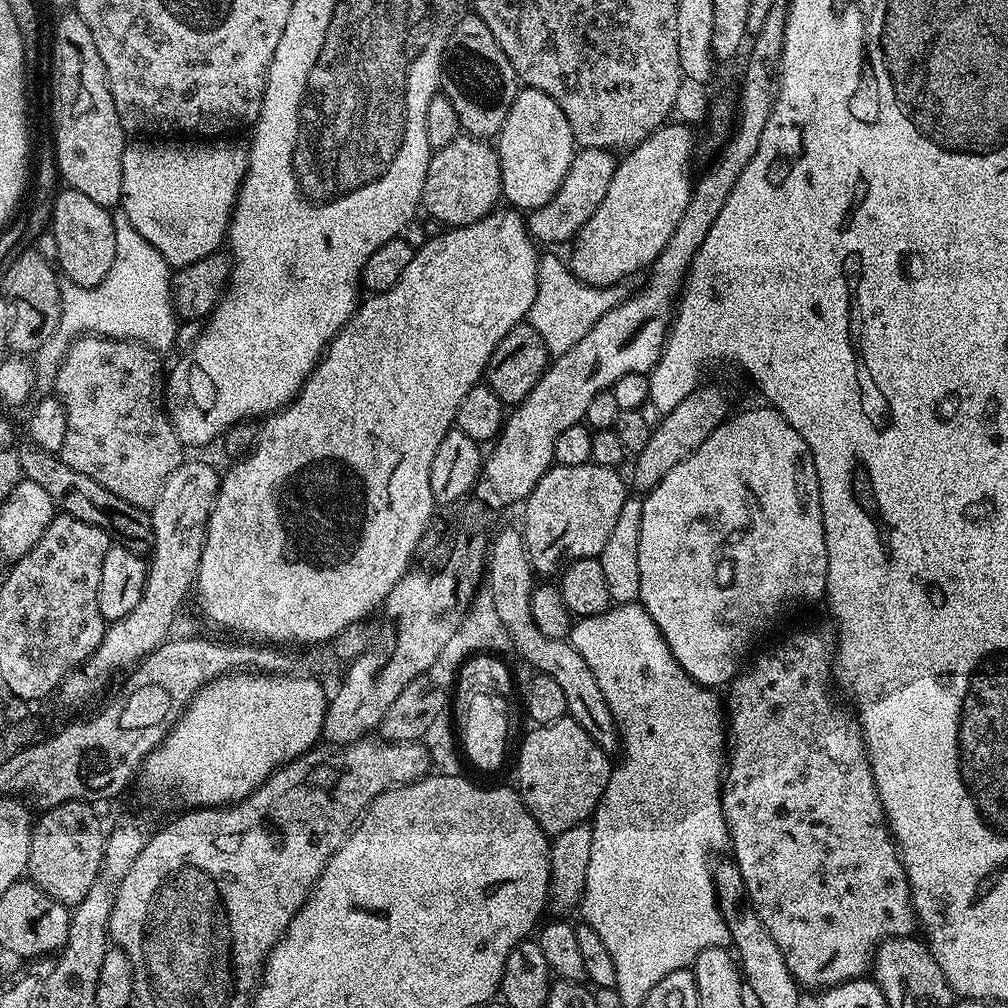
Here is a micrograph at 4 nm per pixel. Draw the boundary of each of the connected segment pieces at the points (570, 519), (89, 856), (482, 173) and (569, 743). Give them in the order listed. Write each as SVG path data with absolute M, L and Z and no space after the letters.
M591 462L582 465L556 464L532 487L532 492L522 504L522 531L533 573L540 575L541 572L544 575L541 577L548 578L551 577L548 576L551 572L559 573L571 561L599 557L602 546L606 546L610 533L614 530L614 522L618 522L618 514L622 514L625 500L630 496L630 492L624 489L624 480L620 474L617 469L598 466Z
M83 800L66 802L47 809L35 821L30 838L27 879L58 902L75 906L90 894L90 886L100 876L104 861L106 828L100 825L91 803Z
M461 134L454 138L454 142L450 142L450 146L442 146L441 148L435 149L432 153L432 161L430 166L426 170L426 182L424 183L424 199L422 201L423 211L428 211L427 215L431 219L435 220L441 226L451 226L454 228L460 228L464 224L473 224L475 220L481 220L483 216L487 216L489 212L493 211L497 207L496 199L501 199L502 193L500 191L500 159L496 153L495 147L487 139L477 138L469 136L467 134Z
M570 718L541 724L531 730L516 756L514 784L534 822L553 837L562 834L562 830L570 830L570 826L591 821L606 790L606 782L610 782L614 764L608 761L611 760L609 753L602 751L594 738Z

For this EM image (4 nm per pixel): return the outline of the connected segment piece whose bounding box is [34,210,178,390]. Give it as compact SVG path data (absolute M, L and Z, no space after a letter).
M120 210L114 216L116 229L116 249L114 266L110 274L93 288L83 288L73 280L64 280L60 286L60 324L56 332L34 354L36 383L44 390L51 389L56 382L60 364L68 345L77 336L91 334L108 336L111 340L133 340L135 344L145 344L155 352L164 354L175 342L178 317L172 306L172 277L166 258L130 226Z

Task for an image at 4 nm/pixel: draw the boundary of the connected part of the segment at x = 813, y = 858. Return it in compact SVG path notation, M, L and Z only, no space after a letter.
M831 631L828 632L796 632L793 636L788 636L781 642L777 648L772 648L769 652L764 652L752 665L749 663L744 671L737 675L727 689L728 700L726 696L726 704L730 711L726 716L726 736L730 741L730 747L726 752L726 767L722 773L722 787L720 797L722 798L722 810L726 818L726 826L728 827L728 838L730 841L730 852L734 857L738 870L742 870L742 878L746 882L746 890L750 902L754 906L754 910L758 914L758 918L762 918L762 926L766 926L766 930L770 934L770 938L774 938L774 942L778 944L778 950L782 952L782 958L786 962L786 966L790 970L790 974L796 979L796 983L801 989L820 988L819 990L827 990L833 988L835 984L841 984L844 980L861 979L871 969L872 958L876 954L878 947L884 940L892 940L896 936L911 936L917 931L918 921L916 919L916 911L912 905L912 895L910 894L910 886L908 885L908 875L904 869L904 861L900 859L900 854L896 846L896 841L888 827L888 819L884 816L884 807L878 798L878 790L874 782L874 774L872 767L868 761L868 751L864 748L864 735L860 733L860 721L847 707L843 708L838 701L832 697L832 688L834 692L833 676L834 676L834 636Z

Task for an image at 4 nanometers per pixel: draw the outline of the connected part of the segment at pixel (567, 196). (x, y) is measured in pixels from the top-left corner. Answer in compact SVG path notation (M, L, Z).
M580 148L570 162L570 170L566 170L566 178L562 186L558 186L558 194L546 202L546 206L531 209L527 213L528 232L537 245L556 246L575 240L576 236L590 222L594 210L602 206L602 198L606 198L606 190L610 190L610 182L614 178L617 157L607 148Z

